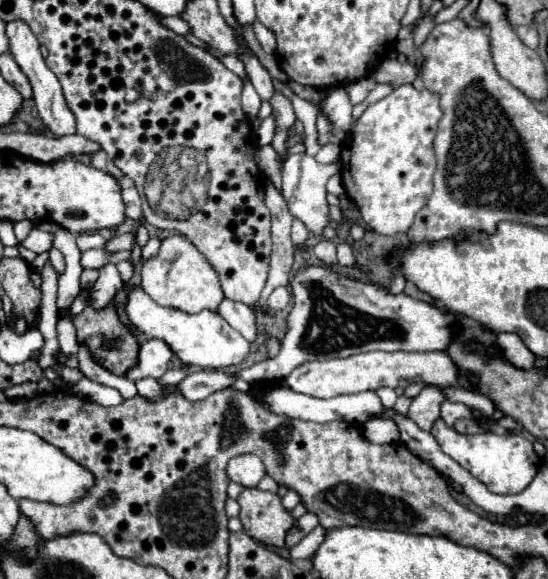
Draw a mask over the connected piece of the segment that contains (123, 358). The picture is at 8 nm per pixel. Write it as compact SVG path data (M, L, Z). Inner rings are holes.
M90 302L86 304L86 308L80 314L70 314L70 320L76 328L76 336L78 336L78 344L88 346L92 358L102 364L106 370L110 370L116 376L126 376L126 372L130 368L134 368L138 364L138 350L140 344L134 338L134 334L130 332L130 328L120 320L116 304L110 302L108 306L104 306L102 310L96 310Z

